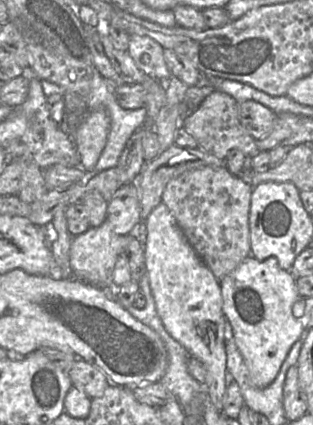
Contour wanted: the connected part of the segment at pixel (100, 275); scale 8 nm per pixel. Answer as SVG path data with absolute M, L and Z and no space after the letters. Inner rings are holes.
M107 219L98 227L89 228L85 233L73 236L70 246L70 265L73 275L82 282L89 283L111 300L119 302L115 292L111 290L111 281L117 258L121 255L129 242L131 234L115 234Z

